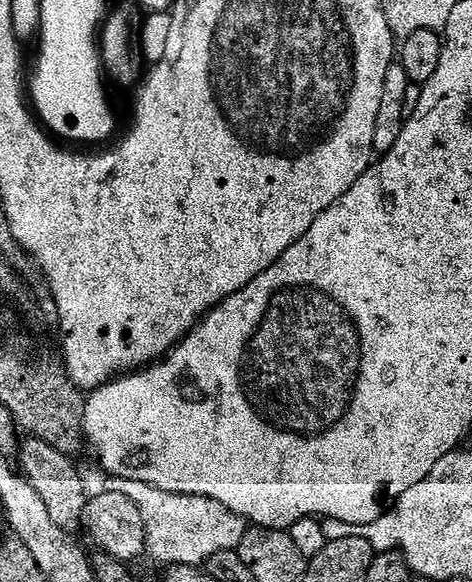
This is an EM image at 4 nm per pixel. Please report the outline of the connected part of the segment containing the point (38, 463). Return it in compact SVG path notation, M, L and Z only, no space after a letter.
M25 436L16 451L18 467L22 475L26 477L33 490L44 500L48 509L48 515L56 527L63 528L68 534L77 536L84 525L86 502L88 492L78 475L73 458L64 452L56 450L51 444L44 442L38 437Z

